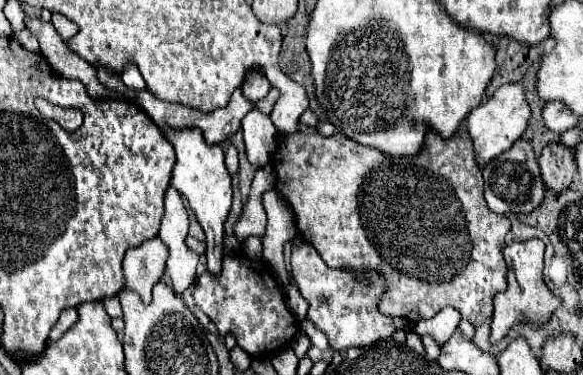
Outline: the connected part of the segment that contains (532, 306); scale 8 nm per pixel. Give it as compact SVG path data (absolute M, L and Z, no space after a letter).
M531 238L527 242L511 242L509 246L503 248L503 256L509 266L509 276L507 276L509 282L507 282L507 292L495 296L495 312L489 336L491 344L499 342L519 320L523 320L523 324L533 324L533 326L547 324L557 304L561 304L561 300L553 296L547 284L543 282L543 252L545 244L539 238Z

